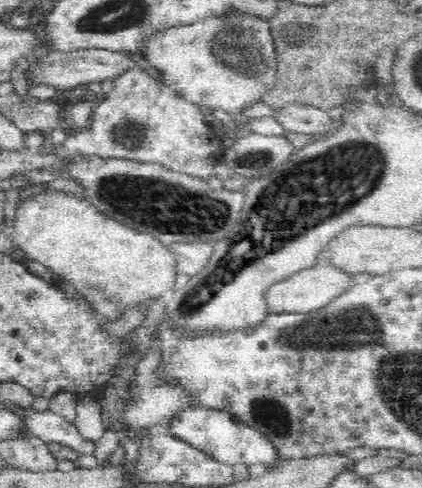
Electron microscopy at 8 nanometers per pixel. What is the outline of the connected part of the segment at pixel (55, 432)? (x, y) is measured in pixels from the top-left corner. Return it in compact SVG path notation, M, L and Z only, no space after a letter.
M30 406L19 417L33 436L46 443L56 442L78 452L78 455L92 455L94 451L94 442L82 438L73 422L49 409L40 412Z

